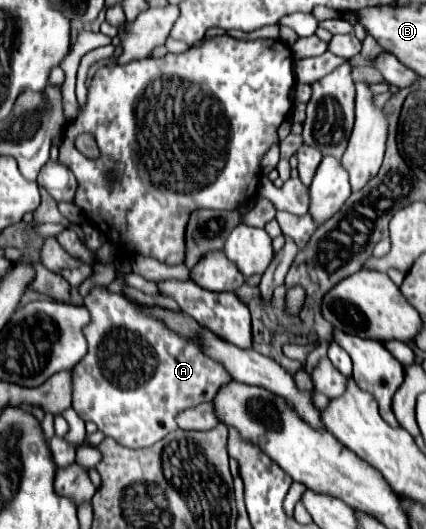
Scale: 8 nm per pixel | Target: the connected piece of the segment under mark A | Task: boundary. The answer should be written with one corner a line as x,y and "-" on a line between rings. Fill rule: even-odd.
92,287
84,297
84,307
90,313
90,323
84,327
84,337
88,341
88,353
80,363
76,363
72,373
72,409
82,421
96,423
104,437
112,437
116,443
128,449
150,447
178,425
174,417
198,403
212,401
216,391
230,381
228,371
208,359
194,343
180,339
174,331
164,327
160,321
146,319
124,295
110,293
106,287

